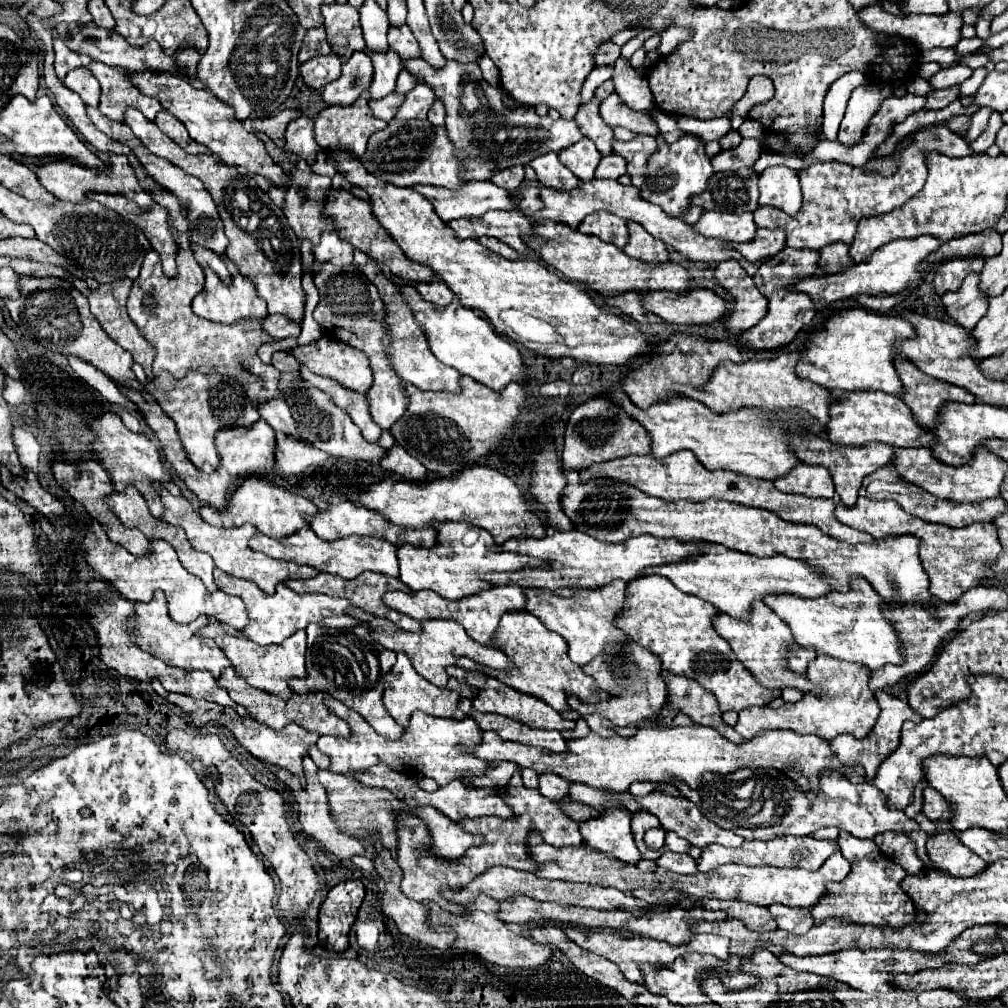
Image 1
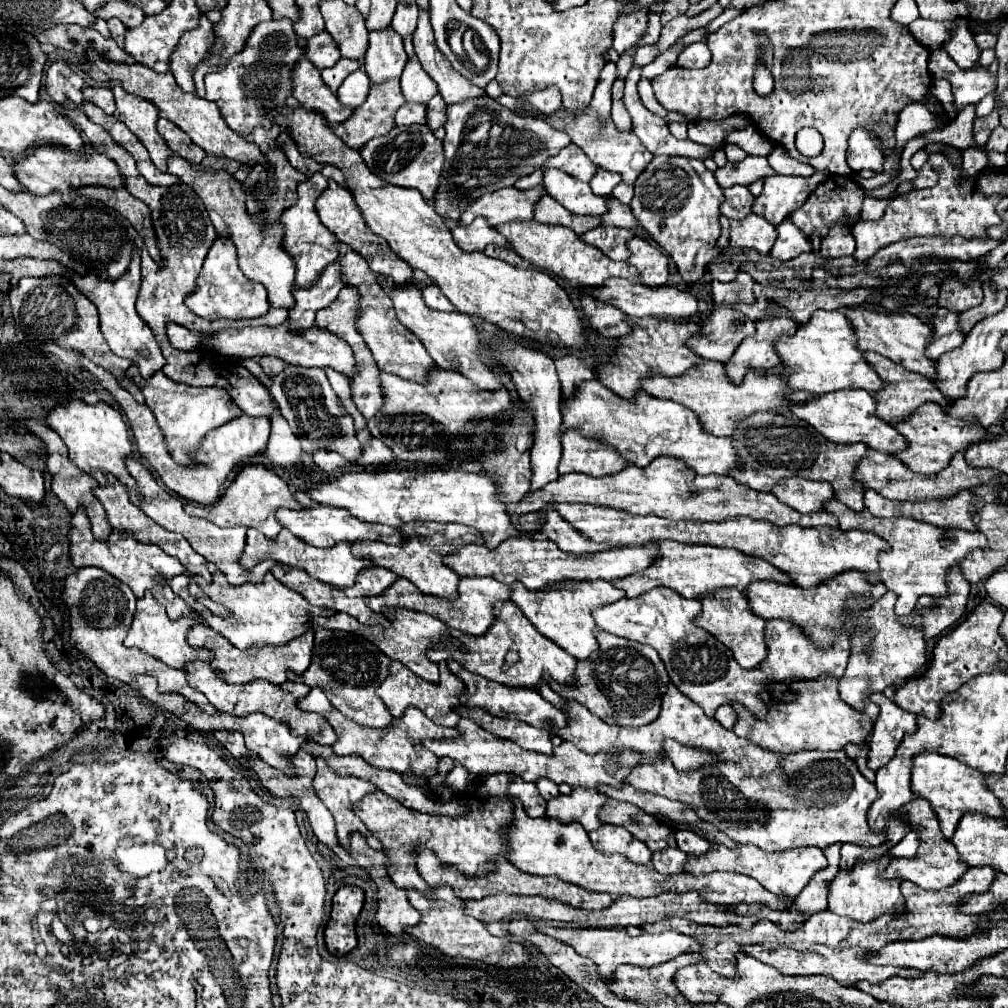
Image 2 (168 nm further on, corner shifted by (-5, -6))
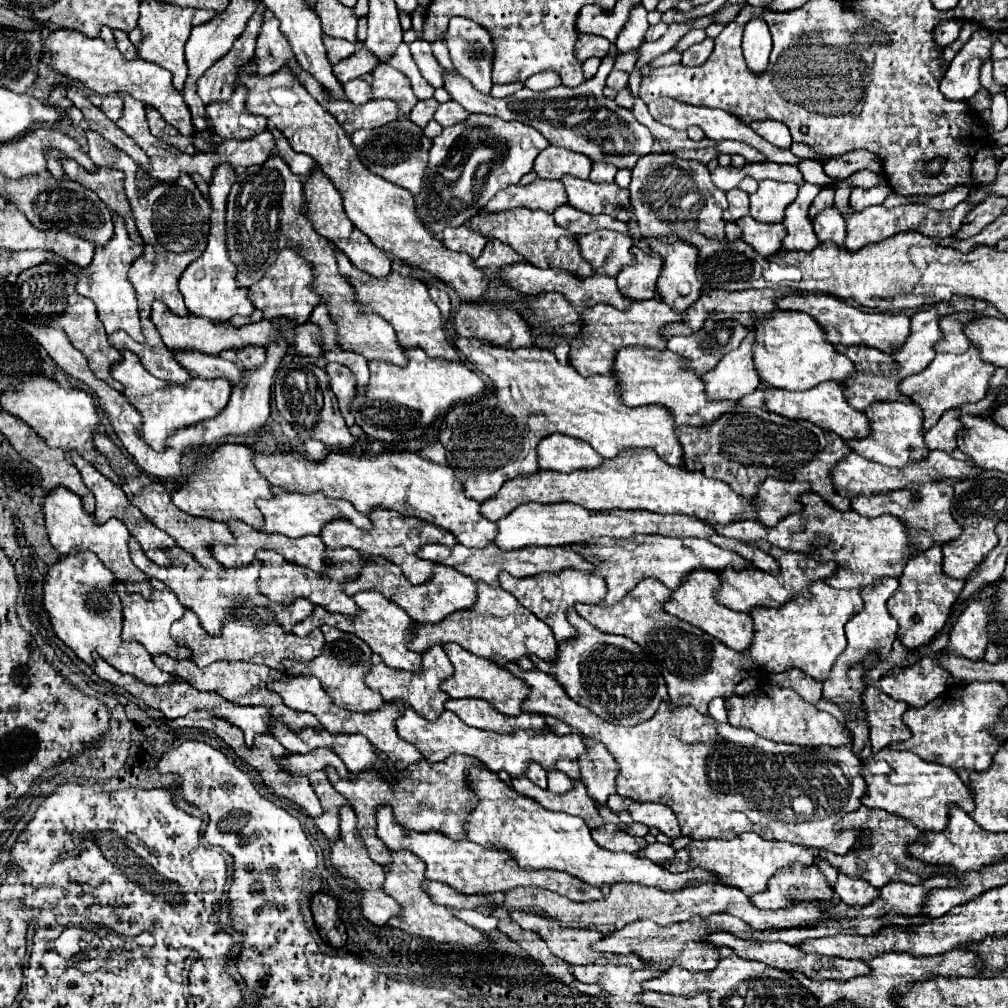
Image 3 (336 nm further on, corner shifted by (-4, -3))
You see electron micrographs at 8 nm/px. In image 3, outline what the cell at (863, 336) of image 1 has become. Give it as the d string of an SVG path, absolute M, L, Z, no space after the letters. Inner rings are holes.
M776 312L756 328L754 362L760 378L782 390L810 390L826 380L844 382L856 376L856 366L850 358L840 354L834 344L826 340L826 330L804 312Z

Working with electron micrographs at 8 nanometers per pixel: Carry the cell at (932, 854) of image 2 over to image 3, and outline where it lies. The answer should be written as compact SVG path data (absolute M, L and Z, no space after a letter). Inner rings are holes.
M860 806L856 812L844 816L844 820L840 820L840 828L860 828L860 832L864 832L864 830L872 832L870 846L866 844L866 848L862 848L862 850L850 850L844 856L826 854L828 860L832 860L834 868L838 868L840 872L848 872L848 876L860 876L866 882L870 882L872 886L882 888L888 882L922 884L924 880L928 880L932 876L932 872L934 874L938 872L938 868L934 864L926 864L926 862L910 856L908 848L910 848L910 844L920 840L922 830L918 830L910 820L906 820L898 814L890 814L880 808Z

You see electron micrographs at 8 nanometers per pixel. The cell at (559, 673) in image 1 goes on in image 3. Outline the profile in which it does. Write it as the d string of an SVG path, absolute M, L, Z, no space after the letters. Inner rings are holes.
M478 582L478 598L474 608L470 608L468 612L454 612L436 626L416 626L416 640L412 640L412 652L424 654L432 646L444 646L448 642L456 642L464 650L486 660L504 658L506 662L518 662L520 658L538 656L548 662L558 658L558 642L552 636L552 630L528 608L524 608L514 594L506 592L500 586L488 586L484 582Z

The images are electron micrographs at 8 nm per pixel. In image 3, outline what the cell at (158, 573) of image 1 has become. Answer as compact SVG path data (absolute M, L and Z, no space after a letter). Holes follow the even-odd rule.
M56 488L50 494L46 494L46 504L44 504L44 516L46 516L46 528L48 528L48 536L50 536L50 544L56 548L58 554L68 556L72 552L72 548L84 552L94 552L102 564L106 568L110 568L114 572L114 576L128 588L128 592L140 592L144 598L152 598L154 586L148 578L142 578L142 572L134 566L134 562L130 560L130 552L128 552L128 540L130 540L130 532L126 528L126 524L118 518L110 518L106 524L98 524L90 514L84 512L80 496L76 496L74 492L68 492L66 488Z

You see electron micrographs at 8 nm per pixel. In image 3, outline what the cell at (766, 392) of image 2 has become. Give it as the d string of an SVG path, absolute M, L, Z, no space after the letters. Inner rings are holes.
M624 348L616 356L616 378L620 380L622 400L628 406L660 404L670 408L678 426L702 428L710 426L722 414L730 412L738 402L710 400L706 396L706 384L700 374L686 366L688 360L674 352L648 352L648 348Z

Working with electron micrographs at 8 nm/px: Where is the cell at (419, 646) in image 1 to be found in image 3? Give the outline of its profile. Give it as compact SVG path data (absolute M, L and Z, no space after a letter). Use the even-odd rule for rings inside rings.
M368 590L368 592L358 592L354 596L356 604L362 608L362 614L356 618L350 616L340 616L340 614L330 614L328 610L316 606L316 614L308 616L308 620L302 620L300 624L296 624L296 636L306 636L310 634L314 628L328 624L334 628L340 628L344 632L352 632L358 638L362 638L376 654L382 656L382 660L390 666L390 668L398 668L398 670L410 670L410 672L422 672L422 656L408 650L408 642L414 638L414 626L416 622L404 612L400 610L398 604L386 600L380 592L376 590Z

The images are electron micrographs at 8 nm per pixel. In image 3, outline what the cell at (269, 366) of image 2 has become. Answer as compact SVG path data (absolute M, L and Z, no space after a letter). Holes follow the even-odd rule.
M242 348L238 352L238 358L246 370L256 370L266 362L266 350L264 348Z

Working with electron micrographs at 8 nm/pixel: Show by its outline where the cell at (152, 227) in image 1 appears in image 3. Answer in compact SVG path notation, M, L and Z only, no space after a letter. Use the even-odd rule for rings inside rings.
M62 160L62 166L70 180L82 184L84 188L94 190L98 194L98 198L108 204L108 208L112 208L116 214L120 214L126 220L126 228L128 228L132 240L142 242L138 228L136 228L136 220L132 216L130 202L124 192L124 174L120 170L98 168L96 172L84 172L84 168L80 168L74 160Z

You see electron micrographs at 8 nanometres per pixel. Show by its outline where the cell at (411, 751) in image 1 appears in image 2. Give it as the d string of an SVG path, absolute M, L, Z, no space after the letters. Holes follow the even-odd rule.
M313 687L309 691L307 697L299 699L297 701L299 707L303 711L315 711L319 715L323 715L329 725L335 729L337 733L337 741L333 745L333 751L337 755L351 755L351 753L359 753L367 763L371 763L373 767L379 767L379 769L389 769L389 771L397 771L397 773L405 773L405 771L413 771L415 775L421 775L425 779L433 777L437 773L437 757L427 751L423 747L423 739L443 739L443 737L453 737L457 735L455 729L451 727L441 727L441 725L435 725L433 721L429 721L425 717L423 711L419 709L413 709L413 707L407 707L405 709L405 715L401 715L401 719L393 719L393 723L385 729L373 729L373 727L365 727L365 725L359 725L351 719L347 719L341 711L337 711L329 699L325 697L325 693L317 687Z

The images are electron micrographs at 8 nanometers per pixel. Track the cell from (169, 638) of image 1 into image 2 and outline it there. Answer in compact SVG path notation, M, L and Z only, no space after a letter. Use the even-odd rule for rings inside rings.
M149 591L145 593L143 599L137 599L137 609L135 609L135 617L133 617L133 623L131 623L131 629L123 641L125 647L137 647L157 659L161 659L165 665L169 667L175 667L175 669L183 669L187 663L195 661L195 659L203 659L197 655L197 649L193 649L187 639L185 639L185 633L197 623L195 619L199 619L197 615L185 615L177 621L171 621L167 615L165 615L165 609L153 599L153 595L149 595Z

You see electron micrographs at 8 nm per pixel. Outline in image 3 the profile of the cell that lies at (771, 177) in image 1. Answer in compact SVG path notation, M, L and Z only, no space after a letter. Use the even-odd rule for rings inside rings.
M764 180L758 190L750 194L750 216L758 222L782 222L784 210L796 200L798 184Z

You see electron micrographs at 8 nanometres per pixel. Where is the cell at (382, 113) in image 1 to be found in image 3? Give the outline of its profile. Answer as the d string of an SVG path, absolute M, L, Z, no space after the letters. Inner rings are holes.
M430 98L430 100L420 100L414 108L412 108L412 112L410 112L410 120L414 122L414 124L418 124L420 128L426 128L426 124L432 120L432 116L434 116L434 112L436 112L436 100L434 98Z

